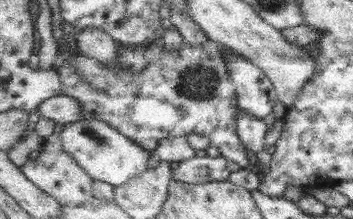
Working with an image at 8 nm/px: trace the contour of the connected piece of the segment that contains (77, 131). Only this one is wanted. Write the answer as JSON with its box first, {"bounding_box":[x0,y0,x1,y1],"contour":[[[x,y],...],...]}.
{"bounding_box":[61,119,156,187],"contour":[[[81,119],[65,125],[61,131],[62,143],[81,168],[85,169],[95,181],[107,182],[115,187],[122,186],[129,180],[137,179],[145,170],[149,170],[151,158],[156,158],[146,148],[125,136],[119,129],[107,121],[97,119]]]}

